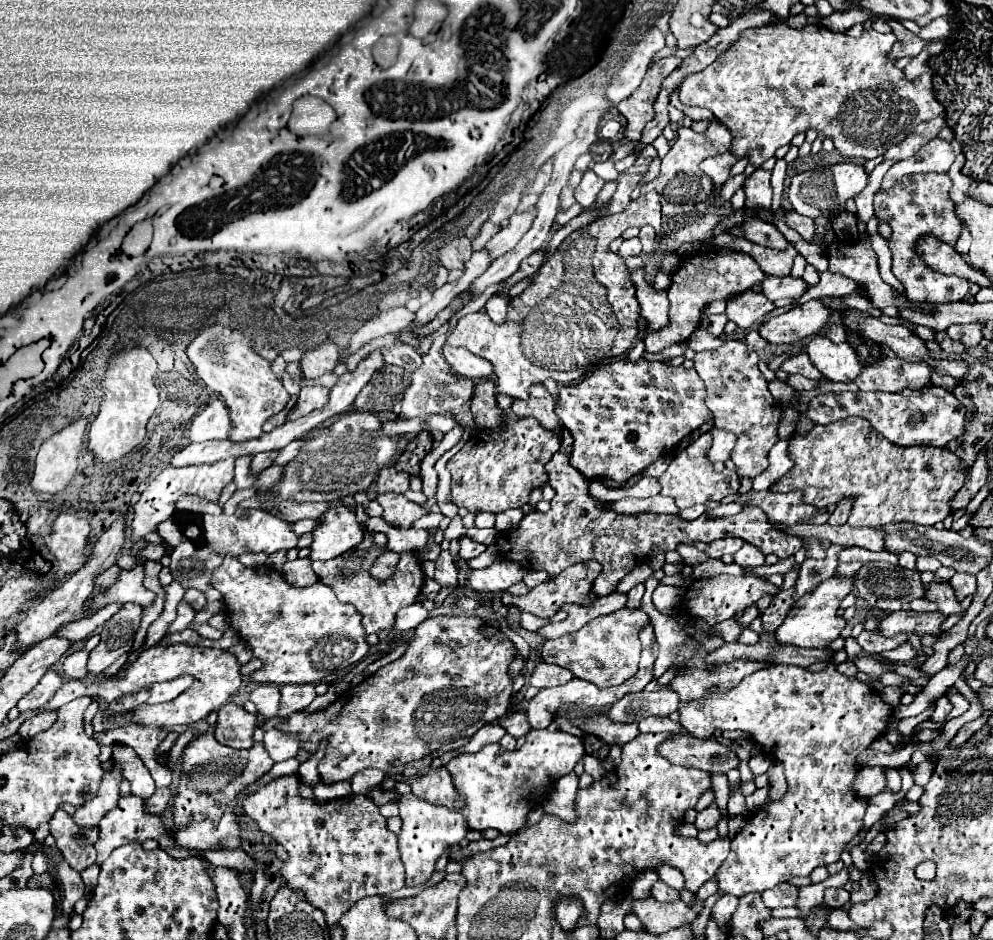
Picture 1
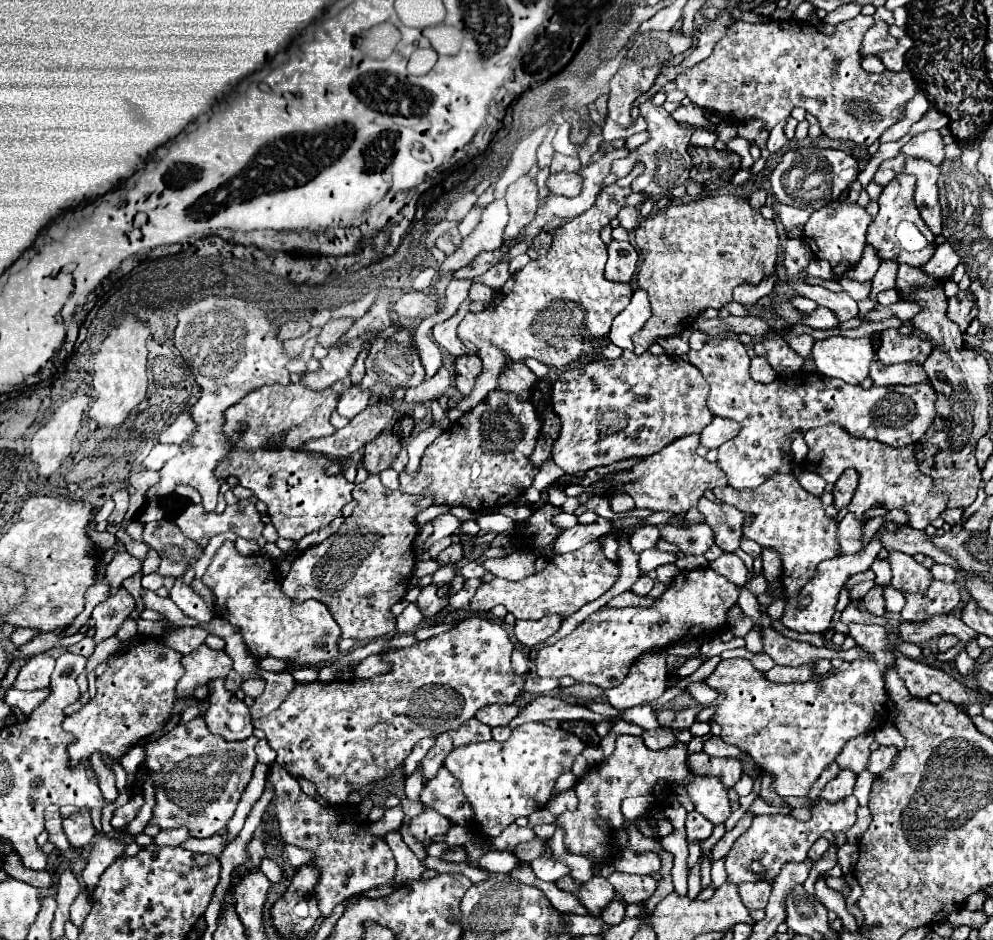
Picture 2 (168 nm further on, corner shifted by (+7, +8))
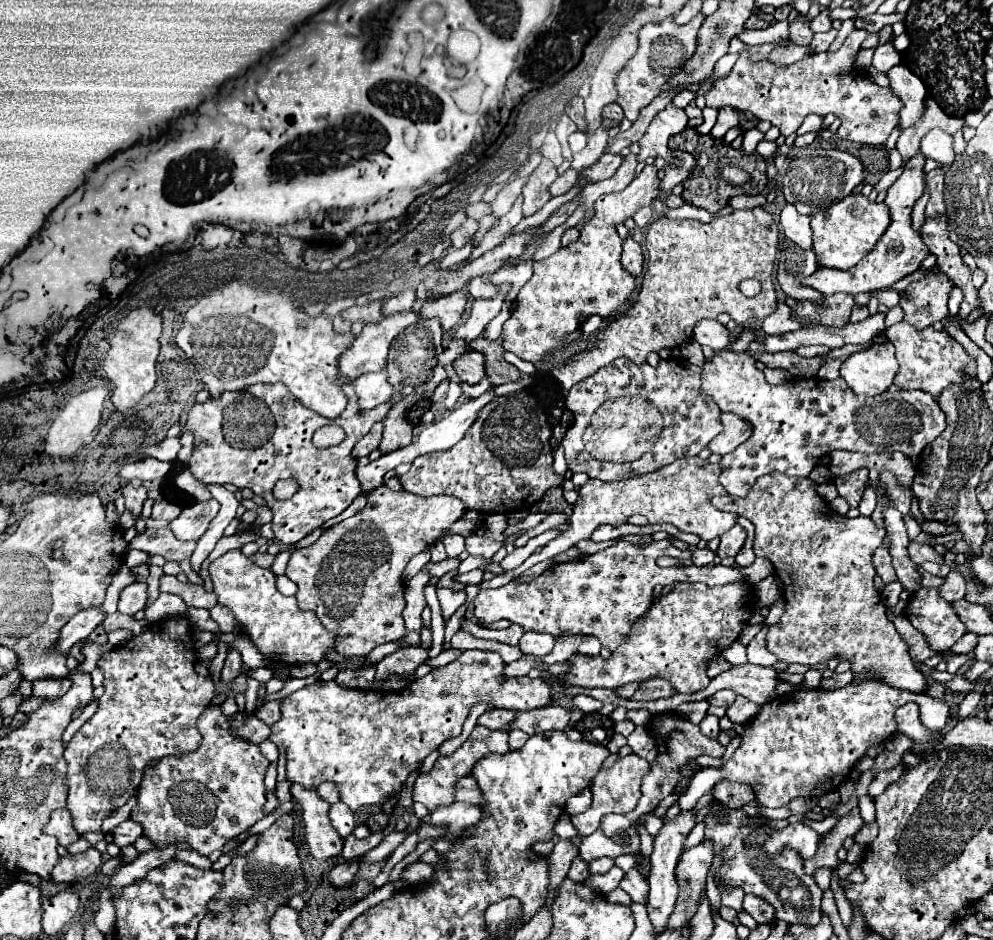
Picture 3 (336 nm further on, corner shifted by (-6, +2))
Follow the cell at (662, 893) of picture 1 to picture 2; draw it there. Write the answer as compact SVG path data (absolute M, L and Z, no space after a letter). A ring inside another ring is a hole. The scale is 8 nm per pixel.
M612 872L608 876L608 882L624 896L628 904L648 900L658 886L658 880L652 876L638 876L638 874L624 874L624 872Z

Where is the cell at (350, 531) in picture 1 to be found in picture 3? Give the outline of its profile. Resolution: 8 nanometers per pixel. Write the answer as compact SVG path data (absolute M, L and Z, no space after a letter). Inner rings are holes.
M281 382L255 384L255 386L243 388L239 392L223 392L223 396L209 398L207 402L195 402L189 410L187 424L185 424L185 428L193 434L193 454L187 460L189 470L203 484L227 484L229 482L229 484L235 484L239 490L251 488L253 494L263 496L267 500L267 508L273 512L273 532L275 532L277 542L281 542L285 546L293 546L295 542L305 538L309 532L319 528L325 520L341 514L361 494L361 484L355 476L357 460L351 458L351 450L353 450L355 442L363 434L367 434L373 424L381 422L393 406L391 402L383 402L383 404L363 412L357 404L353 384L345 384L343 390L345 390L349 402L347 402L347 408L343 410L343 414L339 414L335 420L327 420L327 418L319 416L317 412L305 408L295 396L291 396L287 386ZM323 424L339 424L341 428L345 428L347 438L337 446L317 448L311 442L311 436ZM285 478L297 480L299 492L289 500L275 500L273 486L277 480L285 480Z

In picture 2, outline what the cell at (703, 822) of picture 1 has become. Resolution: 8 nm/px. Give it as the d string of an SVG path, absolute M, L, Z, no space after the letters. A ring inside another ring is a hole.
M696 810L688 812L688 816L686 816L688 842L690 840L700 840L702 842L712 834L712 830L714 830L714 824L708 818L704 818L700 812L696 812Z

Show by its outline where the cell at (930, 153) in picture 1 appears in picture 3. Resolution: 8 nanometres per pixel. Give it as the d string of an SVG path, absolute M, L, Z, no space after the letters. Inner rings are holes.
M931 130L921 140L921 152L925 154L925 158L931 158L935 162L941 162L941 164L949 166L953 162L953 158L955 158L951 142L953 142L951 134L947 134L943 130Z

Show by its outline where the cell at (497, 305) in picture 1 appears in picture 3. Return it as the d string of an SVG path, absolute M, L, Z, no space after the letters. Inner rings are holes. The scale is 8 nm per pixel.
M481 276L469 280L469 294L471 294L473 298L489 298L489 296L493 296L495 292L497 292L495 284L489 282L489 280L485 280L485 278L481 278Z

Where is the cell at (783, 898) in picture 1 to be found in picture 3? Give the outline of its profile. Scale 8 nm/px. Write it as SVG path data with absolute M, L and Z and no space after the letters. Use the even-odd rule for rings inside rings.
M747 894L745 900L743 900L743 910L747 914L751 914L755 918L755 922L759 924L771 924L773 918L775 918L775 910L771 904L767 904L765 900L753 896L753 894Z

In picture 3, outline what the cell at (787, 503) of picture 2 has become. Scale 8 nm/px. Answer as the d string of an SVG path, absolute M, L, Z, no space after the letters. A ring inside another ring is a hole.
M775 472L761 476L761 480L753 484L751 492L745 498L733 498L729 494L723 494L711 500L715 508L745 516L753 522L753 552L755 556L767 558L773 564L775 576L781 582L785 612L765 636L767 650L787 664L817 664L827 662L831 656L849 660L853 680L861 680L861 674L867 672L869 678L879 678L893 688L921 692L927 682L911 662L907 644L899 638L895 626L887 620L881 594L873 586L875 568L871 558L875 548L885 538L885 528L879 528L871 518L865 516L847 518L833 512L829 504L823 502L823 498L815 492L815 488L817 484L811 478L791 478L787 474Z

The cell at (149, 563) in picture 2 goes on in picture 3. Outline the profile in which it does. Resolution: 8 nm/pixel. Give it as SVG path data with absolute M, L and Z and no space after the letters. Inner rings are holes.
M129 550L125 556L125 566L129 566L129 568L133 568L137 564L145 564L145 562L149 562L149 554L145 554L141 550Z

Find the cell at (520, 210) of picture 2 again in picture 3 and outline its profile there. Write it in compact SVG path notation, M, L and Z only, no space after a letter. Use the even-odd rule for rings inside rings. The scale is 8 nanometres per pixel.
M543 156L541 164L535 168L535 172L529 176L527 184L523 186L523 216L535 214L539 208L543 208L549 200L549 184L557 178L557 170L549 158Z

